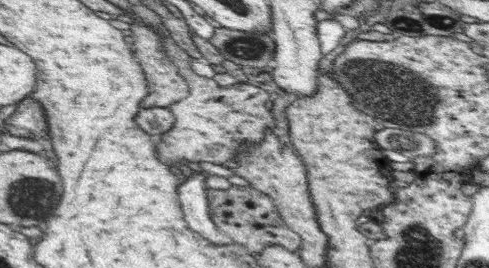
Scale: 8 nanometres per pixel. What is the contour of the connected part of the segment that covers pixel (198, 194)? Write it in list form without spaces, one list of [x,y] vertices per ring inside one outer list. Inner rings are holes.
[[[194,173],[185,183],[179,185],[179,201],[185,213],[185,221],[189,229],[204,237],[215,245],[229,245],[234,241],[219,231],[218,225],[211,220],[209,202],[206,196],[206,177],[201,173]]]

